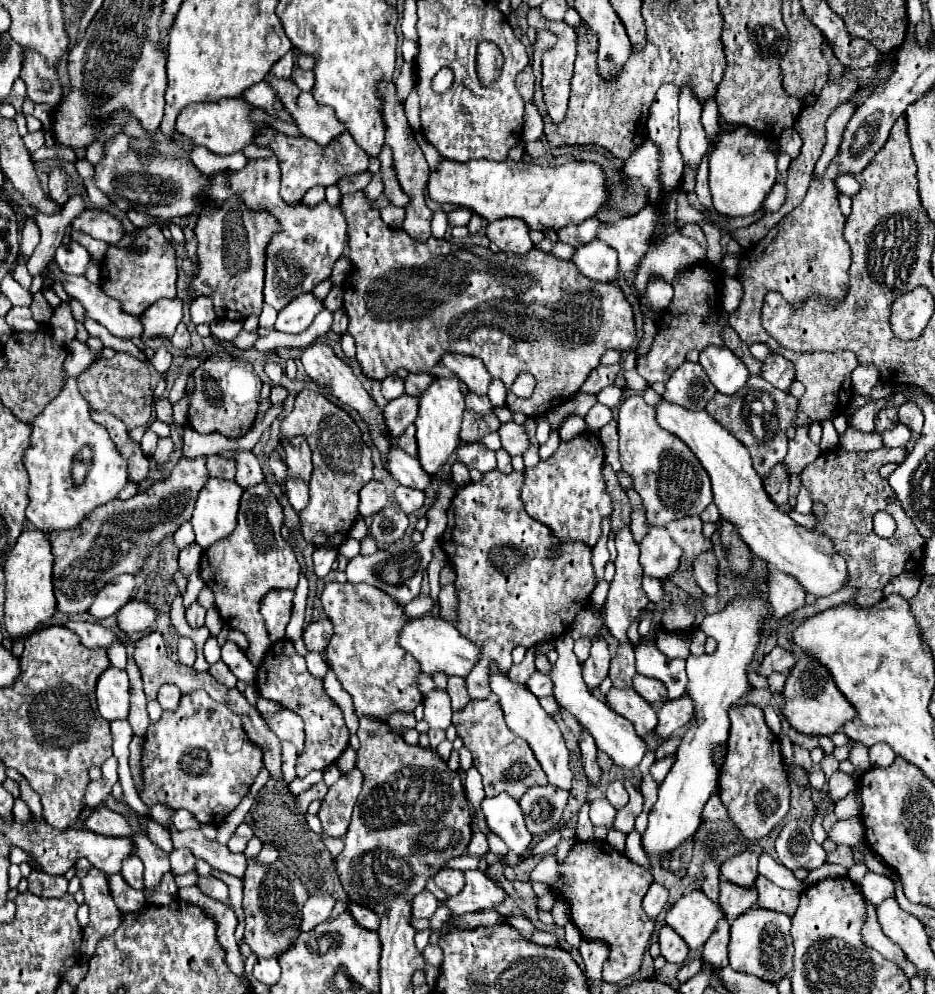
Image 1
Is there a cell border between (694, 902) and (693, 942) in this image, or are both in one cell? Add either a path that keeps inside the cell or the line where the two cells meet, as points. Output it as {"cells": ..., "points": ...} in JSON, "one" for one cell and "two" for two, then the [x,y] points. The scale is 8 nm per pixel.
{"cells":"one","points":[[691,922]]}

